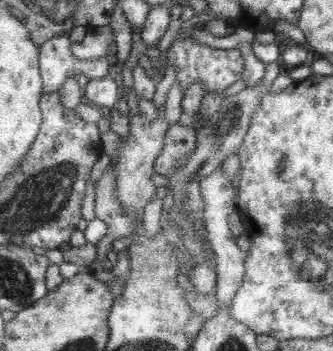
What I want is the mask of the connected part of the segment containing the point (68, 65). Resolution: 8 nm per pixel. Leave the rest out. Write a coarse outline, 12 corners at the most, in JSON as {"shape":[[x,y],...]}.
{"shape":[[70,34],[40,46],[43,93],[68,77],[109,75],[112,59],[83,61]]}

